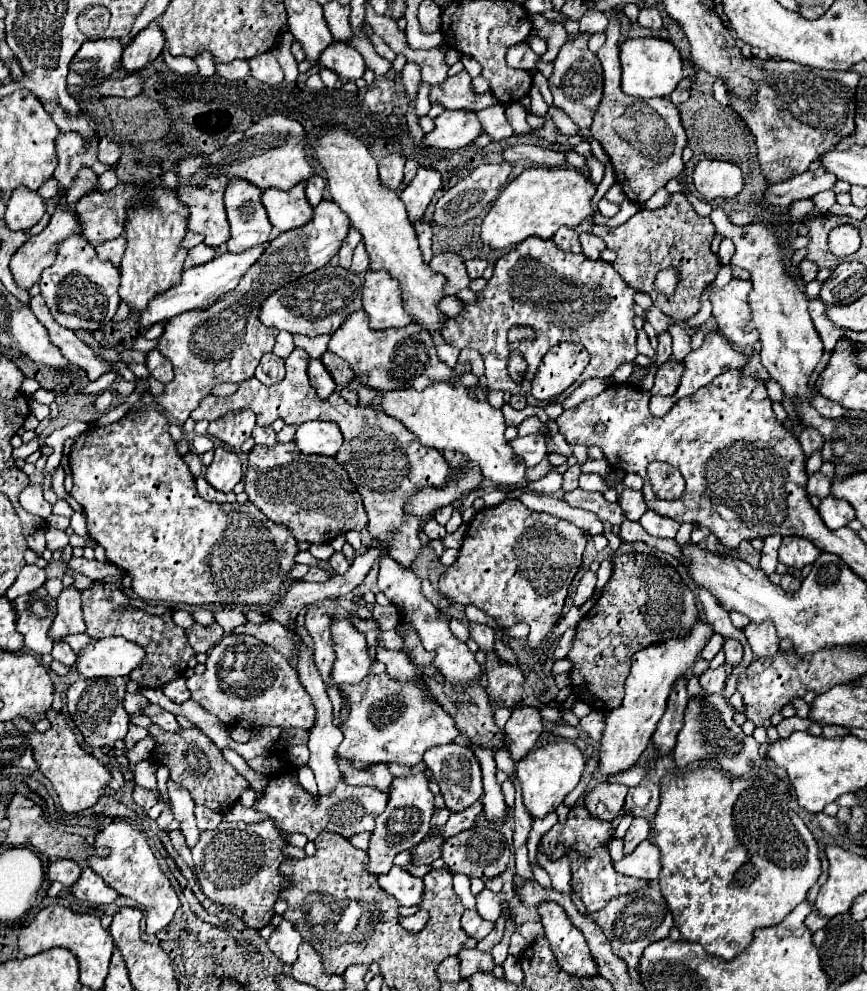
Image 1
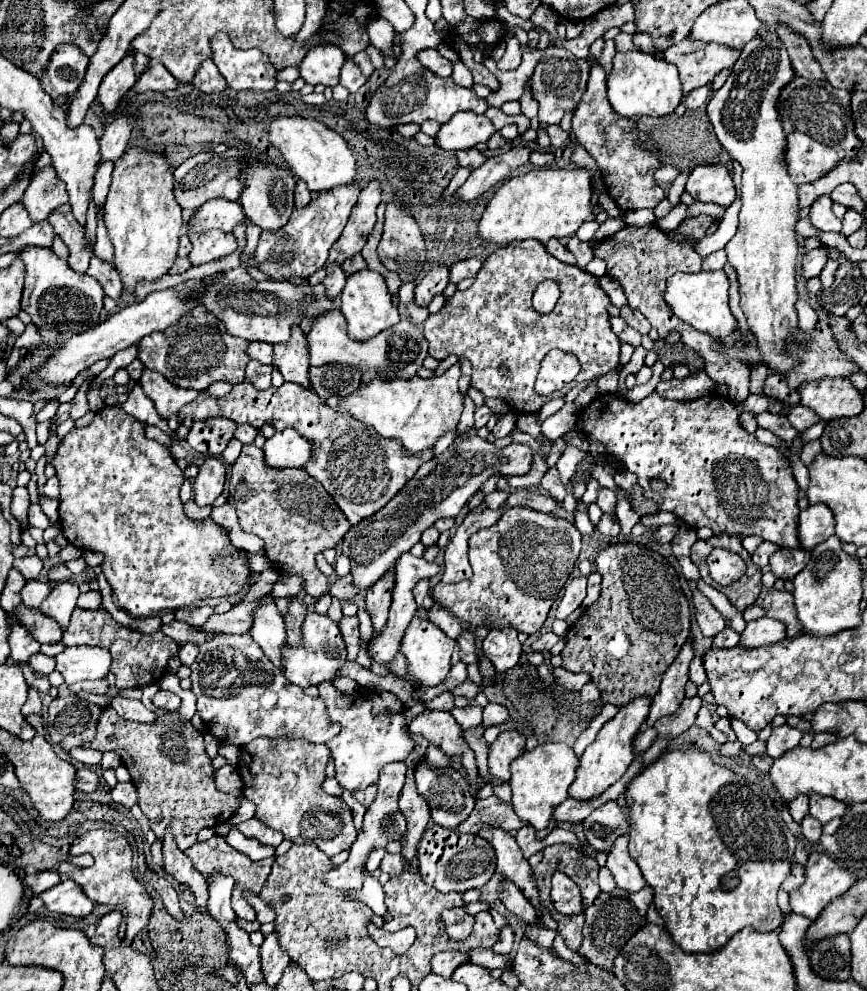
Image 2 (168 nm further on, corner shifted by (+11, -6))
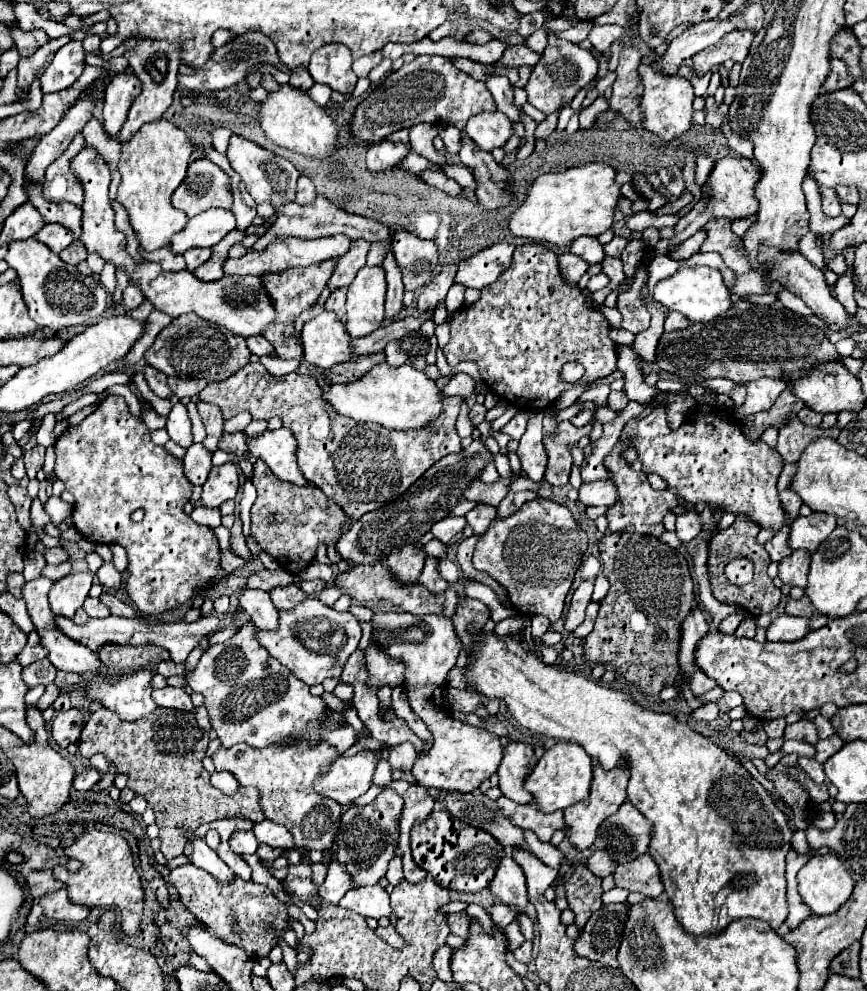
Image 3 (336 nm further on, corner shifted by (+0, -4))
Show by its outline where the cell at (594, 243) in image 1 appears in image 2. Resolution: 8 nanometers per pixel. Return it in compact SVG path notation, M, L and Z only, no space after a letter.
M575 235L567 241L567 249L575 255L577 267L581 267L581 269L585 269L585 265L593 259L593 249L591 249L591 245L585 243L585 241L579 241Z

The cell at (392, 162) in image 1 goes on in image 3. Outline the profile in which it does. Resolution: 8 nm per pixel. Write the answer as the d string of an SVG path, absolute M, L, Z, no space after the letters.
M364 239L352 241L352 247L346 255L342 255L338 259L336 271L328 281L328 289L336 291L342 287L348 287L352 283L352 279L356 277L356 273L366 265L366 253L370 249L370 243L366 243Z

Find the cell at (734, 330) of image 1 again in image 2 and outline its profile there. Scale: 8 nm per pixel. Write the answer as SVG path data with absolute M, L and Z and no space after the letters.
M701 271L701 273L675 273L667 279L665 301L673 309L673 313L693 325L697 331L723 339L737 331L739 321L731 313L729 307L729 281L723 271Z

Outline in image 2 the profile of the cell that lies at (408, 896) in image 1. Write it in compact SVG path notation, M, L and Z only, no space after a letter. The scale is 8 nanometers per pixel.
M367 877L363 887L357 889L355 893L351 893L353 899L369 905L373 909L375 915L381 915L383 919L387 917L387 905L385 905L385 891L383 891L383 885L379 883L379 879L375 877Z

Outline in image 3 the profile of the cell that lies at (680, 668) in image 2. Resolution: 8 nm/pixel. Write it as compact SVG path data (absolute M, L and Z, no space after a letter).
M692 607L692 615L688 615L680 625L680 669L686 679L694 673L694 651L696 643L708 633L708 625L700 607Z

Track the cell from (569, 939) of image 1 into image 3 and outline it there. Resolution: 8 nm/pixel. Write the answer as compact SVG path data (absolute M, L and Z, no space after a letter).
M502 857L500 867L488 887L492 895L496 895L502 903L524 911L528 905L528 891L526 891L526 877L522 867L512 857Z

